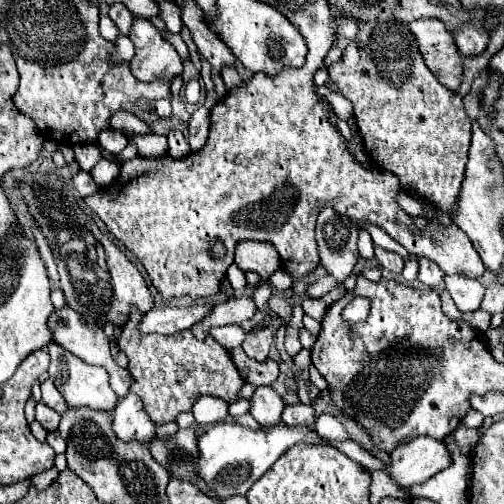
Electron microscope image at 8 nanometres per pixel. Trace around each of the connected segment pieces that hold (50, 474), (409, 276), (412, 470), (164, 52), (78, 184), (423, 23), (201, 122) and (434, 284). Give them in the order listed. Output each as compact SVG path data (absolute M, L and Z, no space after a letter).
M51 468L51 470L47 470L47 472L41 472L41 474L33 476L33 478L31 478L31 486L33 486L37 492L43 492L53 480L57 480L57 476L59 476L57 468Z
M415 258L405 260L405 268L403 268L401 276L403 276L409 284L417 284L417 260L415 260Z
M421 436L391 452L387 474L397 488L409 490L427 482L441 468L445 468L445 464L449 464L449 454L445 452L443 440Z
M135 18L129 38L135 44L135 56L129 66L137 80L171 82L175 76L181 76L183 60L169 42L161 40L159 30L147 18Z
M79 172L79 174L75 174L75 178L71 180L71 184L73 184L73 188L81 194L81 196L89 196L89 194L93 194L93 192L97 192L99 188L95 186L95 182L93 182L93 178L87 174L87 172Z
M435 18L415 20L411 22L411 30L417 38L423 60L435 78L449 90L459 90L463 80L463 62L455 38L445 30L443 22Z
M199 106L193 116L191 116L191 122L189 122L189 146L193 152L199 152L203 150L203 146L207 144L207 138L209 138L209 110Z
M419 258L419 280L421 280L421 284L425 284L427 288L441 288L443 278L445 278L445 274L441 272L441 268L435 262L431 262L427 258Z

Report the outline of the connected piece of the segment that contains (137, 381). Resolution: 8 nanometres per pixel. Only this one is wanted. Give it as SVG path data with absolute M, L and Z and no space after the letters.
M133 312L129 322L125 324L121 338L119 338L119 350L127 356L127 372L131 378L129 392L137 394L147 414L157 424L169 424L175 422L181 412L189 412L191 406L201 396L215 396L225 400L227 404L233 404L239 400L239 390L243 386L243 378L237 372L229 352L215 342L211 336L205 340L195 340L189 330L163 336L163 334L139 334L137 324L141 320L139 312Z

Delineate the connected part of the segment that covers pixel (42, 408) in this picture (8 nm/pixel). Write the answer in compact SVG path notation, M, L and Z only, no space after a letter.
M37 404L37 414L35 420L47 430L47 432L55 432L59 426L59 414L53 412L49 406L45 404Z

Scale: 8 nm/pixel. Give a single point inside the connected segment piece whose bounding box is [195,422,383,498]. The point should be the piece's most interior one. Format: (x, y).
(232, 458)

